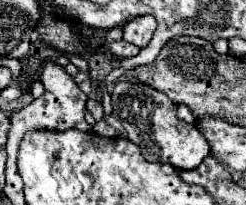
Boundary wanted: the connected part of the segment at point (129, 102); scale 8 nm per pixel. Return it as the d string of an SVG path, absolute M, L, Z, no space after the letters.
M120 80L112 90L112 114L122 122L130 142L140 146L142 156L148 162L172 164L180 170L194 170L200 166L204 156L210 154L206 138L194 124L186 124L176 116L176 104L164 94L156 92L142 82Z

